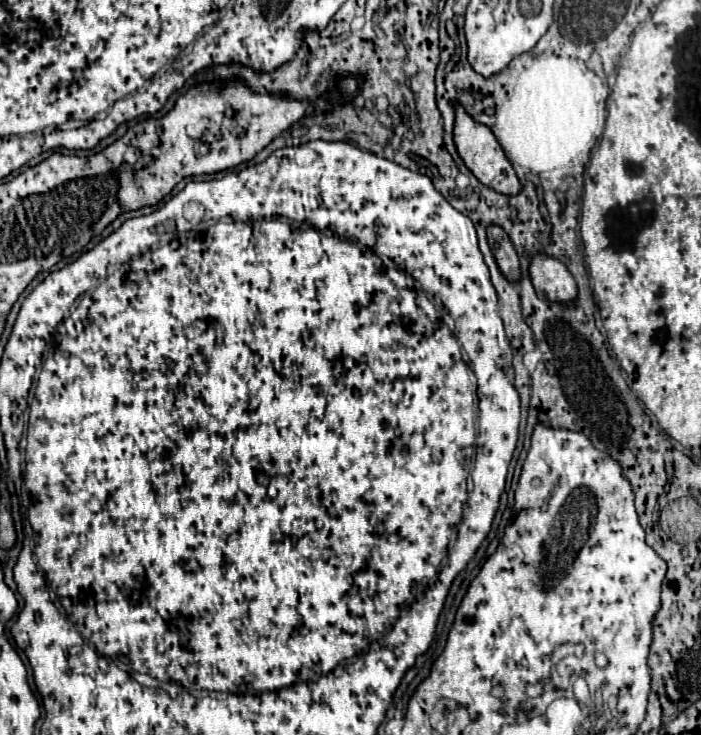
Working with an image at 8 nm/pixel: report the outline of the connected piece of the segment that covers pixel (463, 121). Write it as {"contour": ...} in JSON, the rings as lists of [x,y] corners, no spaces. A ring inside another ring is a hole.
{"contour":[[[457,107],[457,119],[455,119],[455,145],[457,145],[457,151],[461,155],[461,159],[465,161],[467,169],[487,187],[495,189],[497,193],[503,193],[503,195],[517,195],[523,185],[521,181],[517,179],[515,175],[515,169],[511,167],[511,163],[507,161],[501,145],[497,143],[495,135],[491,133],[489,127],[481,125],[481,123],[475,123],[463,107]]]}

